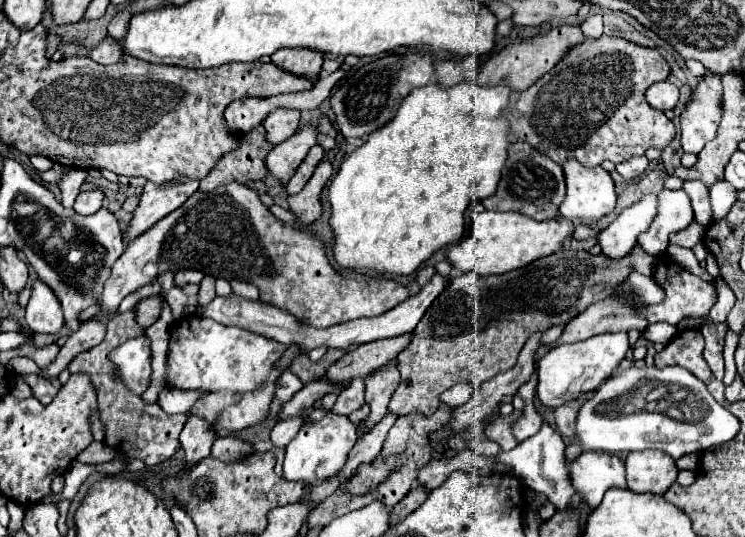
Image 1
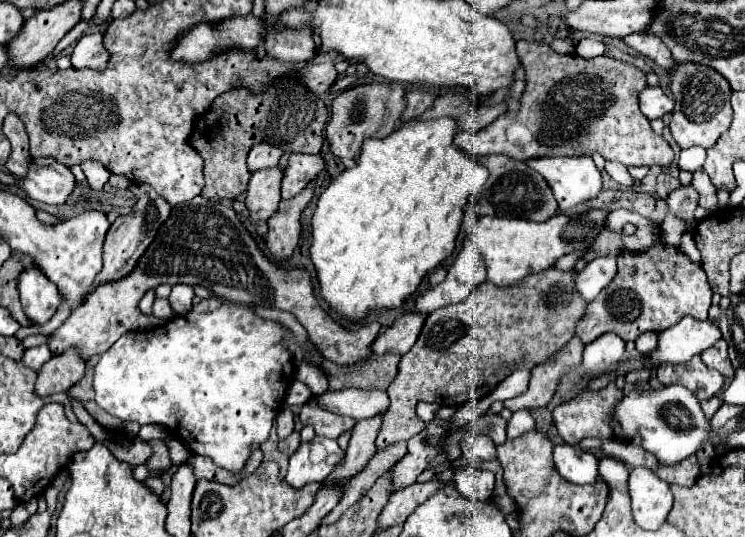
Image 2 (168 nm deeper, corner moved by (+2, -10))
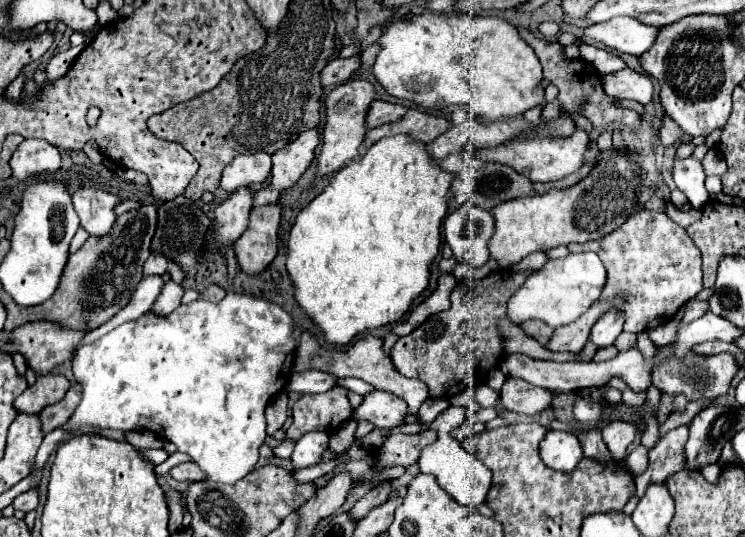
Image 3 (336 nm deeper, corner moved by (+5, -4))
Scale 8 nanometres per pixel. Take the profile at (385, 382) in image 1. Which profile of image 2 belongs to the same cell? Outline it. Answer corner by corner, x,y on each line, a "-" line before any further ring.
377,414
373,418
363,418
355,424
355,428
351,430
347,454
343,462
335,468
335,474
327,478
327,482
339,482
343,478
353,478
367,466
369,458
377,452
375,438
377,438
381,422
383,422
383,414

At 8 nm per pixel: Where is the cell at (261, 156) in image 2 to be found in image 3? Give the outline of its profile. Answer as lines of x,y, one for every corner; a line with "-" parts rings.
240,154
228,166
224,166
220,176
220,188
232,194
242,186
262,184
270,176
270,170
272,162
268,154

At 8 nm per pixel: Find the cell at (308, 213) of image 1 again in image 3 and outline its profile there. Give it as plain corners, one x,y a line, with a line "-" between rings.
280,206
252,208
244,234
234,244
238,268
244,274
260,274
278,252

